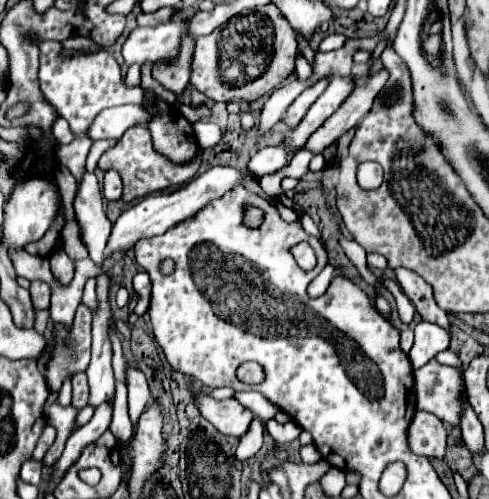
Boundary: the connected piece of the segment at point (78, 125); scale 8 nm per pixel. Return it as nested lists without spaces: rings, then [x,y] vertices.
[[[42,41],[40,43],[40,91],[46,97],[46,101],[56,109],[60,117],[64,117],[70,123],[70,131],[74,133],[74,141],[66,147],[56,147],[54,155],[60,165],[66,165],[70,173],[76,177],[76,183],[80,185],[86,171],[86,157],[92,147],[92,139],[88,137],[88,127],[96,119],[96,115],[106,107],[118,107],[126,103],[142,105],[144,103],[144,91],[140,87],[130,89],[120,79],[120,67],[114,61],[114,57],[108,51],[98,51],[92,55],[80,55],[80,59],[68,59],[68,63],[58,63],[60,53],[58,41]]]

